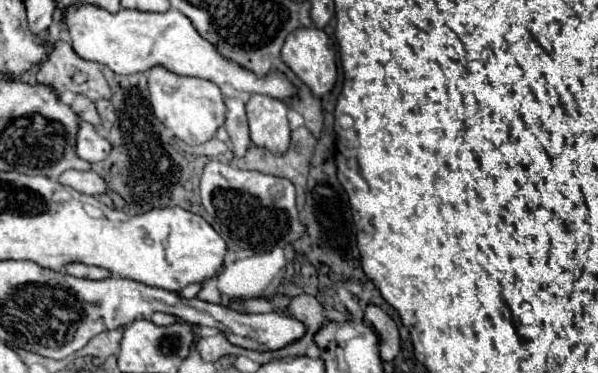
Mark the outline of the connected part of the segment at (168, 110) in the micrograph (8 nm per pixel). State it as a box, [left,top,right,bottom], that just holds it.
[148,67,224,145]

